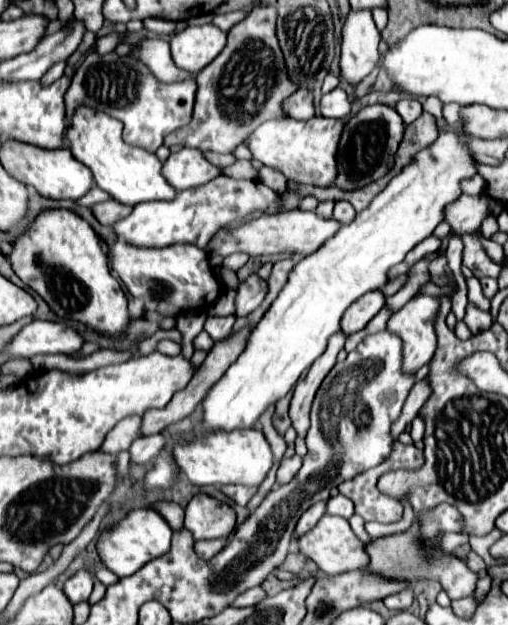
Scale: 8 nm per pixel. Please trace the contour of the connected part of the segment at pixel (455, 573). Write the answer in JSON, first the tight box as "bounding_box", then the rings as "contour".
{"bounding_box":[364,516,478,600],"contour":[[[420,516],[414,518],[412,526],[406,532],[376,538],[376,540],[364,544],[364,550],[370,556],[370,562],[364,568],[364,572],[384,576],[388,580],[402,580],[410,586],[416,586],[416,584],[428,582],[428,580],[436,580],[442,584],[442,588],[446,590],[446,594],[452,600],[470,596],[476,588],[476,580],[478,580],[476,574],[454,552],[446,554],[446,552],[440,552],[438,548],[426,548],[424,540],[428,540],[428,538],[424,538],[420,532],[420,520],[422,520]]]}

